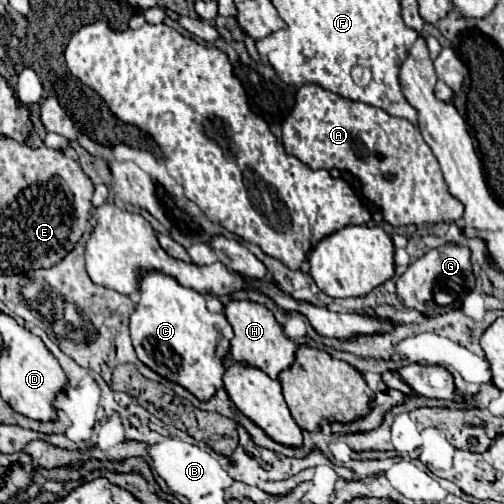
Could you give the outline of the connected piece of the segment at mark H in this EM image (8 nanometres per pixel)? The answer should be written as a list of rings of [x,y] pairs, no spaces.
[[[229,300],[225,304],[223,314],[225,314],[227,322],[233,328],[231,356],[235,360],[243,360],[243,362],[247,362],[247,364],[251,364],[255,368],[261,368],[273,380],[277,378],[277,374],[281,370],[291,366],[291,362],[295,358],[297,344],[291,338],[285,336],[283,328],[279,326],[279,322],[271,314],[271,310],[267,310],[267,306],[263,306],[259,302],[251,302],[251,300]]]

